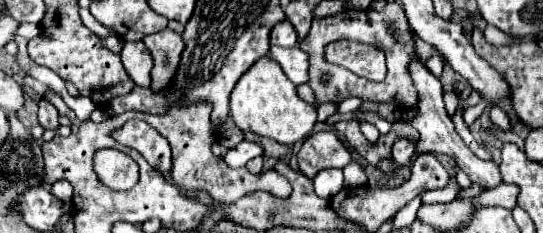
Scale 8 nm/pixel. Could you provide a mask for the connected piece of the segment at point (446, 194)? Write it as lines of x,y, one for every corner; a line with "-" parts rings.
451,172
451,186
447,186
447,188
443,188
443,190
429,190
429,192
425,192
423,194
423,204
447,204
447,202
451,202
451,200
455,200
457,198
457,192
459,192
459,188
457,188
457,182
455,182
455,172

